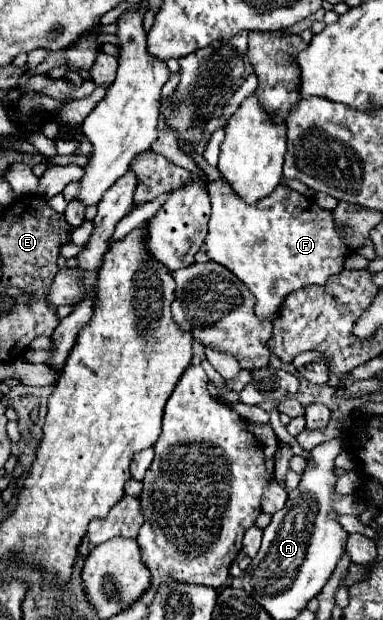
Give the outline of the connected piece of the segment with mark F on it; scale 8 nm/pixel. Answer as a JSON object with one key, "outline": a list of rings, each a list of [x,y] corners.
{"outline":[[[225,181],[209,183],[209,199],[211,199],[211,219],[209,233],[205,239],[207,255],[211,261],[225,265],[231,273],[235,273],[255,297],[255,315],[259,319],[273,321],[279,315],[279,307],[285,297],[297,289],[309,285],[325,285],[327,279],[343,269],[343,261],[349,255],[349,249],[339,235],[331,211],[319,209],[307,197],[289,189],[287,185],[279,185],[271,195],[261,199],[257,205],[247,205],[241,201]]]}

